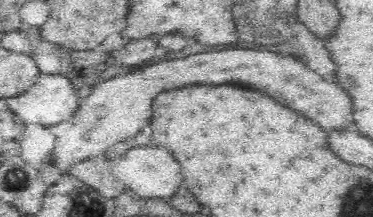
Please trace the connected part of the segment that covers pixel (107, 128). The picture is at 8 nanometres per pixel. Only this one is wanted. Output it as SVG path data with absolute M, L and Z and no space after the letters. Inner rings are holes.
M232 49L222 51L193 52L185 58L170 60L159 59L157 63L148 62L137 71L123 76L99 80L93 85L90 95L80 99L80 105L73 118L61 122L57 126L49 126L49 132L55 137L52 146L55 169L63 172L79 160L91 159L105 152L117 142L127 138L135 138L143 126L151 124L151 106L153 98L161 92L183 88L187 84L235 84L243 88L251 88L273 96L279 104L299 110L307 118L311 118L325 132L331 130L348 130L353 128L351 120L351 98L347 98L345 89L337 83L329 84L323 77L311 70L307 65L295 59L295 51L273 52L254 49Z

